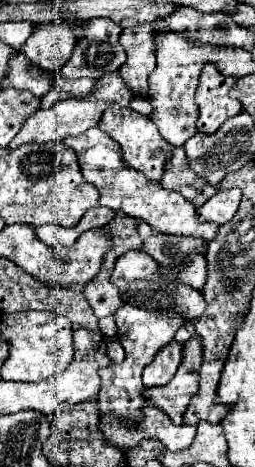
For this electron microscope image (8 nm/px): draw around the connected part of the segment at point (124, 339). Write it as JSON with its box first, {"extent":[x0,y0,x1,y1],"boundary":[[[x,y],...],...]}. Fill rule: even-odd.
{"extent":[98,304,182,424],"boundary":[[[124,304],[114,314],[114,320],[116,320],[120,342],[126,350],[126,358],[120,364],[108,364],[102,370],[98,370],[102,378],[102,388],[98,394],[98,410],[100,414],[114,414],[130,424],[138,424],[142,420],[142,406],[146,404],[146,398],[142,398],[142,390],[144,390],[142,370],[154,360],[158,350],[174,338],[176,330],[182,326],[182,316],[174,312],[172,314],[170,312],[146,312],[136,306]]]}

